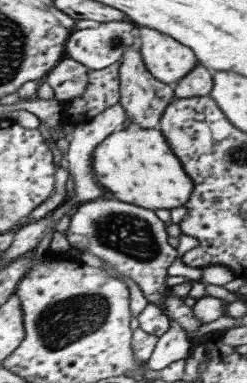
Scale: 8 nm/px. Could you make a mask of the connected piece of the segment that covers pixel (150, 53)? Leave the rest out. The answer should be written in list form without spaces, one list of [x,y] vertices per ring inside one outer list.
[[[139,26],[138,39],[144,67],[162,83],[176,83],[196,66],[193,51],[164,33]]]

